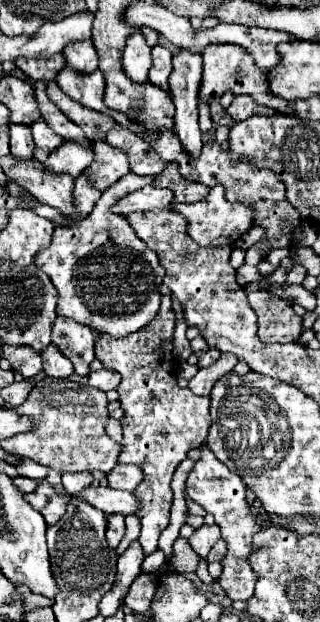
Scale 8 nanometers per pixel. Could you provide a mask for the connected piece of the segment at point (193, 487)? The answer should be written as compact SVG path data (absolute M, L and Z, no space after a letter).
M201 445L201 459L195 463L195 469L189 473L187 479L187 493L189 497L199 503L207 513L215 517L215 523L221 527L221 537L227 543L225 559L221 561L223 571L219 575L219 585L227 593L229 599L247 601L253 595L253 587L257 583L257 573L249 565L249 555L255 551L253 535L255 531L263 529L263 523L251 513L251 505L245 499L245 483L237 473L231 473L211 451L207 445Z

